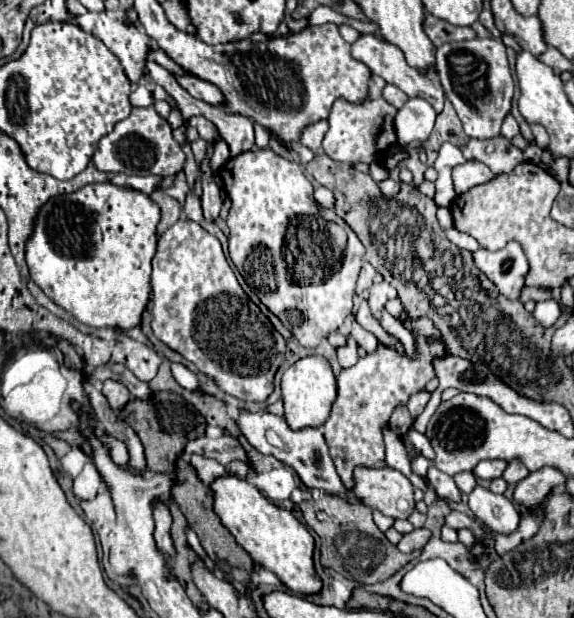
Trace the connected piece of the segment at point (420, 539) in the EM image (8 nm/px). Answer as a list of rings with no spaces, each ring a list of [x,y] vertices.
[[[420,527],[420,529],[414,529],[414,531],[406,533],[402,537],[402,541],[398,543],[398,549],[402,553],[412,553],[416,549],[422,549],[428,543],[428,539],[430,539],[430,531],[426,527]]]

